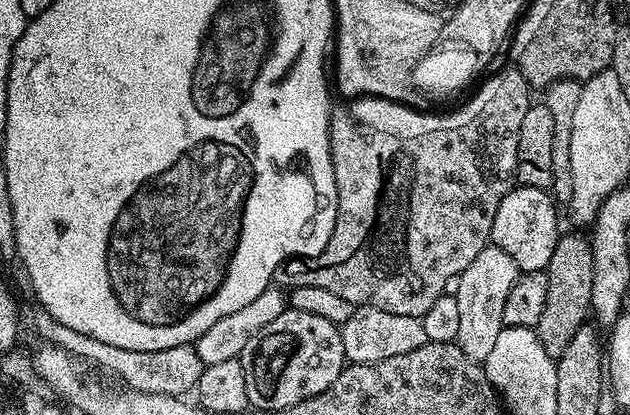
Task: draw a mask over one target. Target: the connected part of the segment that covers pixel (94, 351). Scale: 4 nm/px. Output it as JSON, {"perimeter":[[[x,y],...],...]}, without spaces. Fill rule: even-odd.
{"perimeter":[[[31,303],[20,308],[20,328],[25,332],[36,333],[45,344],[62,347],[93,366],[100,366],[112,373],[127,388],[142,391],[146,394],[164,394],[171,397],[184,397],[191,394],[197,385],[204,366],[201,357],[192,345],[163,348],[162,351],[131,351],[122,347],[111,346],[110,343],[99,342],[88,335],[74,331],[65,324],[58,323],[43,306]],[[188,393],[188,394],[186,394]]]}

